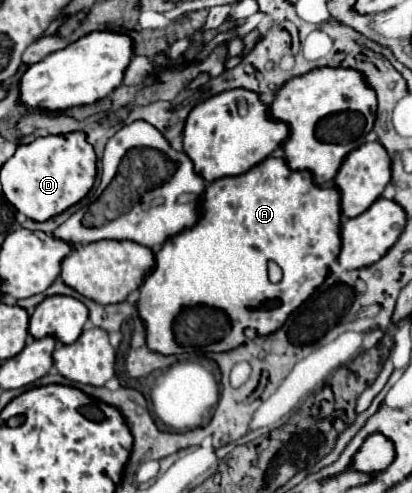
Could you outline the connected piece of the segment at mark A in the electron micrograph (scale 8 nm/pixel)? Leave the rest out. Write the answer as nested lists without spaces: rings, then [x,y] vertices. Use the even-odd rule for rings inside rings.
[[[267,157],[265,161],[261,161],[247,173],[241,173],[239,177],[223,177],[219,181],[209,183],[209,187],[205,191],[205,199],[201,201],[201,217],[199,217],[197,225],[193,225],[191,229],[185,229],[179,235],[165,241],[163,249],[155,255],[155,269],[151,271],[151,275],[145,279],[145,283],[141,287],[141,297],[137,301],[137,307],[139,307],[141,319],[145,321],[147,345],[153,351],[163,353],[163,355],[185,355],[185,357],[195,359],[195,357],[201,357],[207,353],[231,351],[231,349],[247,343],[247,337],[243,331],[251,325],[251,321],[257,321],[257,317],[263,317],[263,321],[271,321],[271,333],[277,331],[285,323],[285,319],[325,281],[325,277],[329,273],[329,265],[337,259],[339,249],[341,249],[341,195],[339,195],[339,189],[315,185],[313,175],[309,171],[291,171],[289,165],[285,163],[285,159]],[[269,261],[275,261],[283,269],[283,279],[277,285],[273,285],[267,279],[267,263]],[[191,309],[197,309],[195,325],[185,325],[189,321],[183,321],[183,319],[179,323],[179,317],[183,317],[183,313],[191,311]]]

